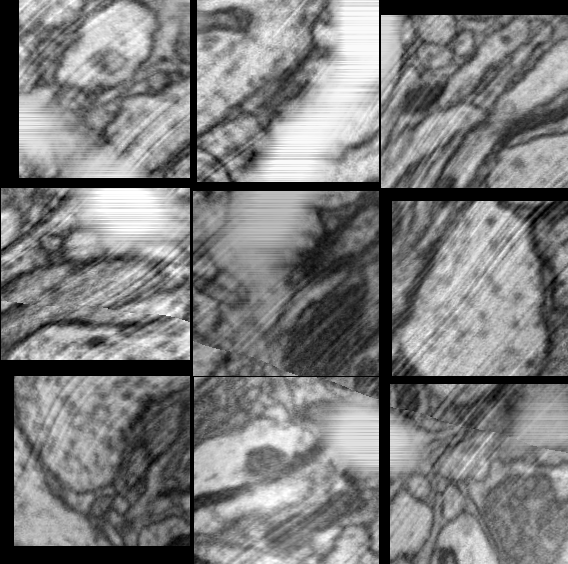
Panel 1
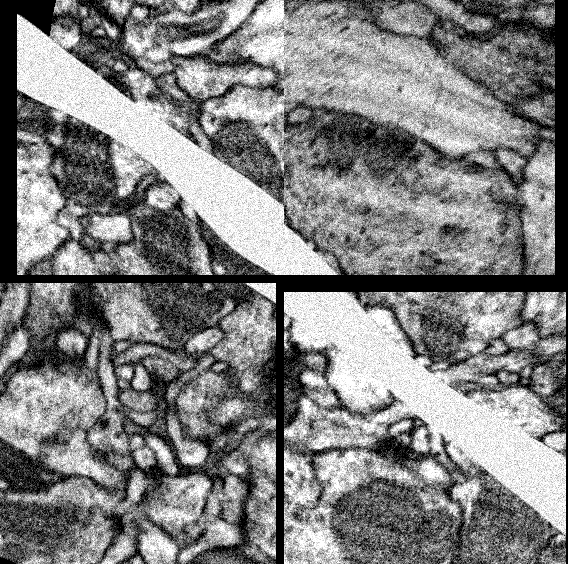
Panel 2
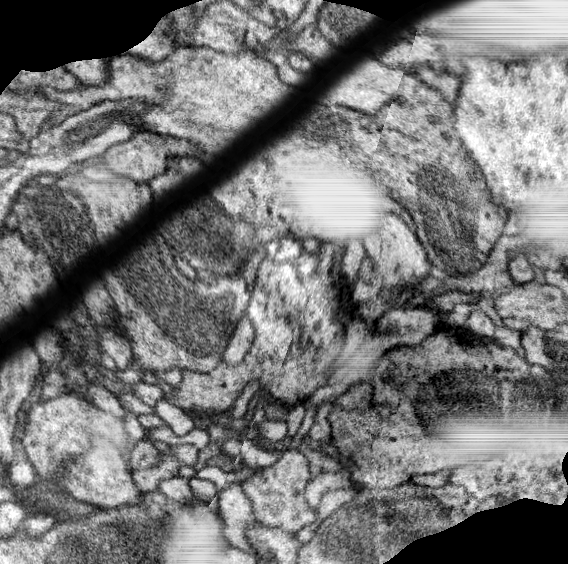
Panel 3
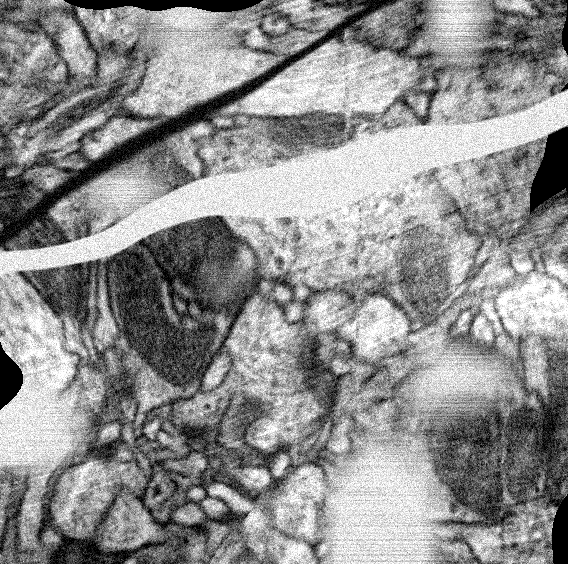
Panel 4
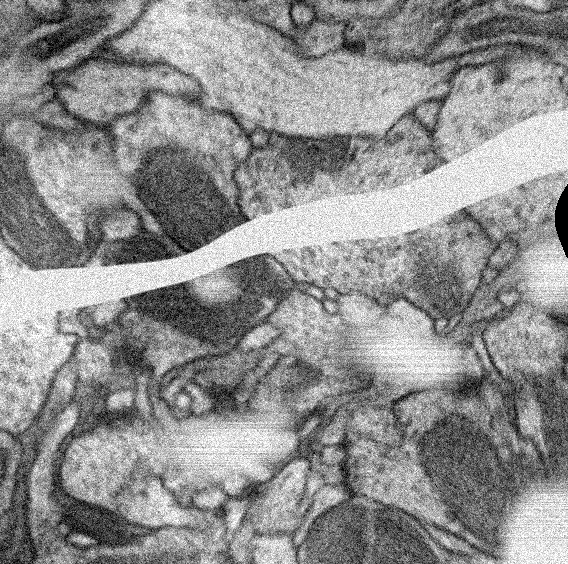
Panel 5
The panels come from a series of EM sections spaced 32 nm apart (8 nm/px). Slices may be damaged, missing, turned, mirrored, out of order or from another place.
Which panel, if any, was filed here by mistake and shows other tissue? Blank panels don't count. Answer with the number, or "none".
1

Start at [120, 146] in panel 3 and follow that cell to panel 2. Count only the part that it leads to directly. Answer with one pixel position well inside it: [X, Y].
[200, 79]

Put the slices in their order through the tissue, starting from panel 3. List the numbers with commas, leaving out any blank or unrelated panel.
3, 4, 5, 2

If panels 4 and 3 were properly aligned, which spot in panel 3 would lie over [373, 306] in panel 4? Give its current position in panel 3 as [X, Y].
[396, 231]

